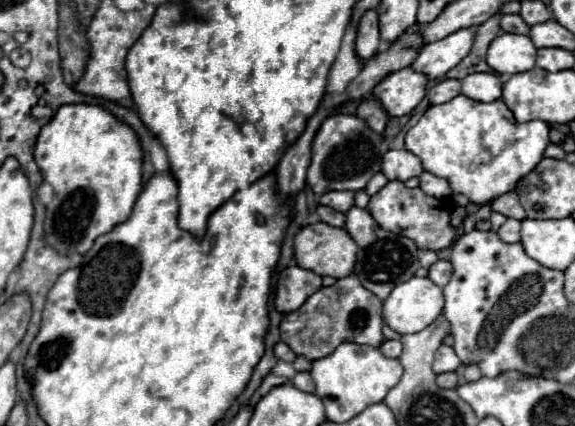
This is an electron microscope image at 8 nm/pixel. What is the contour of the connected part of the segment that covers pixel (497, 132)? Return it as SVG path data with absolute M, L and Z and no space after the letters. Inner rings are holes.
M457 95L453 101L441 105L431 105L417 125L407 131L407 149L421 159L423 169L447 179L453 193L463 193L477 205L485 205L513 191L517 181L543 159L547 145L547 123L517 123L501 99L481 103L465 95Z

